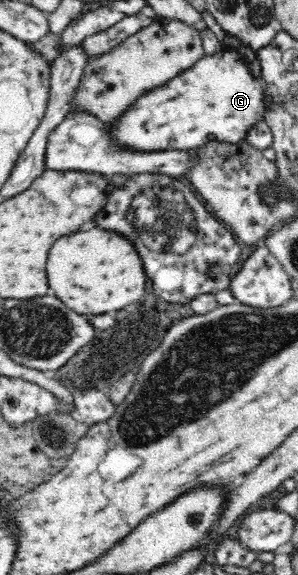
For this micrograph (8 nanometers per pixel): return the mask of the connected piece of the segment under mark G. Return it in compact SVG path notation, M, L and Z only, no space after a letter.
M223 48L214 55L204 56L165 85L139 97L114 124L108 125L108 129L116 143L135 151L191 150L203 147L209 141L237 143L245 140L249 130L264 120L268 105L274 102L265 88L260 73L253 75L249 64L237 50Z

